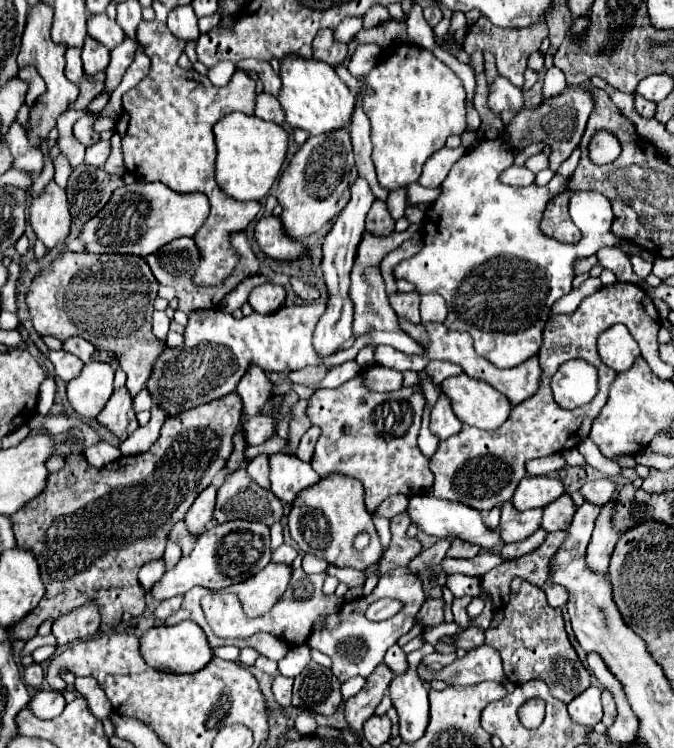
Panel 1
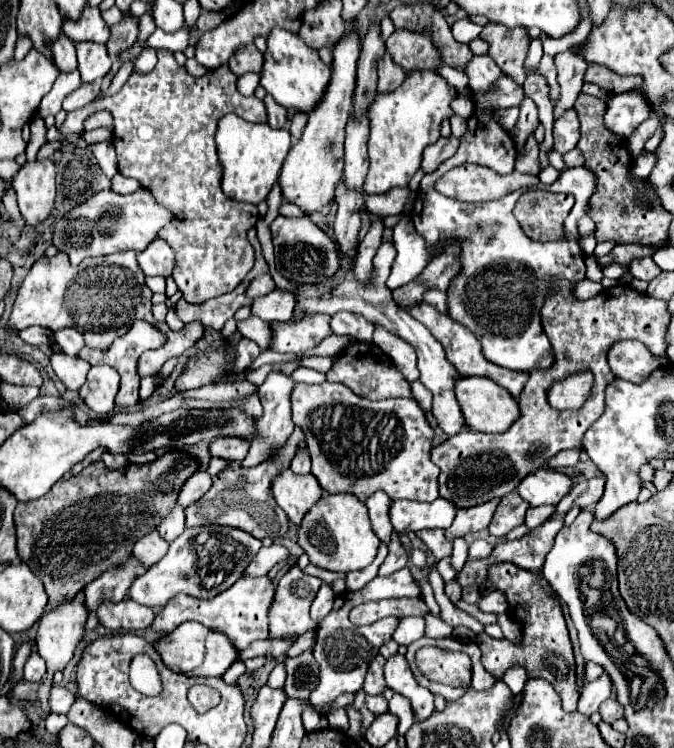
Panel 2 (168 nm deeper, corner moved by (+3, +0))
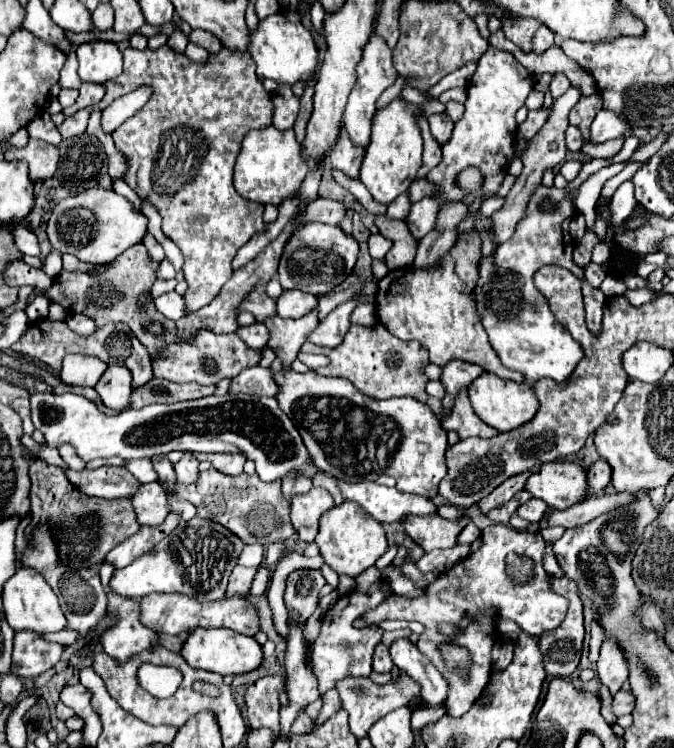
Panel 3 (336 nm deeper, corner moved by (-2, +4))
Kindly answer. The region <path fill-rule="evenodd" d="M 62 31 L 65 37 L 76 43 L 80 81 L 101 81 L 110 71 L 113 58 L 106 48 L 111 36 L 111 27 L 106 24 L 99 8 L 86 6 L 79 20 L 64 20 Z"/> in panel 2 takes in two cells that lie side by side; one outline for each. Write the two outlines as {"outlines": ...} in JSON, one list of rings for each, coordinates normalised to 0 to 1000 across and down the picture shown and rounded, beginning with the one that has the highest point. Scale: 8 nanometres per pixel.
{"outlines":[[[[134,7],[123,12],[117,27],[95,27],[92,41],[96,44],[96,49],[108,53],[108,57],[135,55],[159,60],[165,48],[165,36],[157,32],[151,16],[145,9]]],[[[144,56],[113,57],[113,74],[122,111],[150,108],[166,88],[168,78],[163,76],[157,60]]]]}

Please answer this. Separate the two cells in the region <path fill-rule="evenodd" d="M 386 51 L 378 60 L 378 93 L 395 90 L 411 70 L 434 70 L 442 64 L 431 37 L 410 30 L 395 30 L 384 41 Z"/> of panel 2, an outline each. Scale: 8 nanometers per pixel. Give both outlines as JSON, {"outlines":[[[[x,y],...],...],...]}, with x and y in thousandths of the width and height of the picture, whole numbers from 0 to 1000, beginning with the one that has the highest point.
{"outlines":[[[[586,40],[570,55],[573,68],[592,90],[610,94],[644,94],[656,86],[639,49],[608,40]]],[[[571,68],[565,79],[561,80],[559,96],[561,124],[577,123],[591,118],[599,110],[604,98],[599,91],[586,84],[577,68]]]]}

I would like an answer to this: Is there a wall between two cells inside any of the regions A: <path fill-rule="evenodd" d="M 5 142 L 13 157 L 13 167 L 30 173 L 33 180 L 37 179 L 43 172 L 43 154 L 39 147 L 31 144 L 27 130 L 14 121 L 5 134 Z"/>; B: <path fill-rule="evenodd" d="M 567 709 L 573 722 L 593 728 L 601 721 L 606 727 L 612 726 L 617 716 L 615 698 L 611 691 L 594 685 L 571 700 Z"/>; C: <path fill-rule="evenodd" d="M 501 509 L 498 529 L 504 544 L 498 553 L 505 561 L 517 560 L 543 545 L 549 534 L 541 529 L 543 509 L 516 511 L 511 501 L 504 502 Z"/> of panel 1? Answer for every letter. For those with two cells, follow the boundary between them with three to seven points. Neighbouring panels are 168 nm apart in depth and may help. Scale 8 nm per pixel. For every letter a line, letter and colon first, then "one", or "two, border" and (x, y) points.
A: one
B: two, border (603, 689), (600, 695), (602, 706), (601, 720)
C: two, border (540, 529), (537, 529), (525, 538), (504, 543)

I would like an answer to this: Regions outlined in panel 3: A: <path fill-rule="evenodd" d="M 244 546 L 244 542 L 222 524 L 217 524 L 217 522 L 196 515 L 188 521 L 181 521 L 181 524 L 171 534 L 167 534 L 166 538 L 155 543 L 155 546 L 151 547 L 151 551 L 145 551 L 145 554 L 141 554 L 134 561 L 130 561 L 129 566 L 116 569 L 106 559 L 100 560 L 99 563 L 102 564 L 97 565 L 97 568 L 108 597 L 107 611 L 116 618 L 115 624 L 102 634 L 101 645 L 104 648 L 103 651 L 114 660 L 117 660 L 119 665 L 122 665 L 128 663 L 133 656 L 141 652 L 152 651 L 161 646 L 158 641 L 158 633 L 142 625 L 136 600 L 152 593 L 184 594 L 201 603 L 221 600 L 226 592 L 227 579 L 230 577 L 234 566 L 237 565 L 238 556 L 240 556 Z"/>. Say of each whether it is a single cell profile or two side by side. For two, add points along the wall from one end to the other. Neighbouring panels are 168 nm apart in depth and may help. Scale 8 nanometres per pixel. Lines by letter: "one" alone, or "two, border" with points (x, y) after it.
A: two, border (116, 569), (109, 577), (109, 587), (120, 596), (134, 597), (136, 599)

